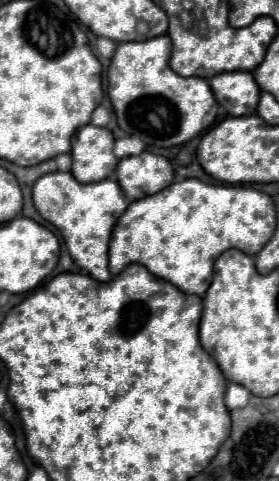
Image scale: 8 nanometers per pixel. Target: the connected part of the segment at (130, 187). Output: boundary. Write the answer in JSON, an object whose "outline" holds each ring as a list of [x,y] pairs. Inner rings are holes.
{"outline":[[[152,152],[122,158],[116,168],[116,180],[130,202],[160,192],[172,184],[172,178],[172,164],[164,156]]]}

